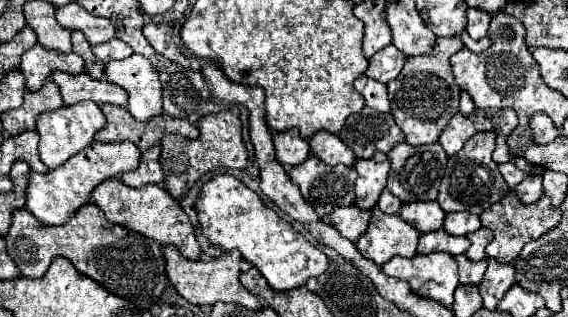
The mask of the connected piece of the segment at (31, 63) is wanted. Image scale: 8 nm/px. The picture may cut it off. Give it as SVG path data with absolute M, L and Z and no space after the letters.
M35 44L21 58L21 72L27 76L27 88L31 92L41 90L43 82L55 72L81 74L85 72L85 62L77 54L57 54L53 50L45 50L41 44Z

